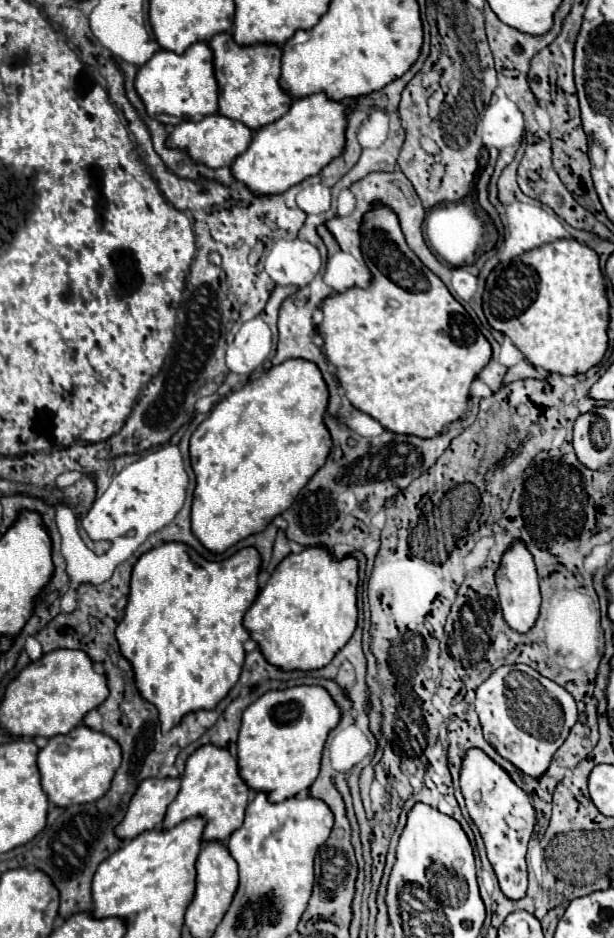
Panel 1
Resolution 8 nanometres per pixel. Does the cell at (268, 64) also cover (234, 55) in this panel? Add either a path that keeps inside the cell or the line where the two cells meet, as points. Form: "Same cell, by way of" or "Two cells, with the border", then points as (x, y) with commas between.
Same cell, by way of (245, 51)

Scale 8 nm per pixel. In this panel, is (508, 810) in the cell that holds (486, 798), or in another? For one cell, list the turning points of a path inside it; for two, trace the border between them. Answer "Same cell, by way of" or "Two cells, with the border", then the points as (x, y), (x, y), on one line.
Same cell, by way of (497, 804)

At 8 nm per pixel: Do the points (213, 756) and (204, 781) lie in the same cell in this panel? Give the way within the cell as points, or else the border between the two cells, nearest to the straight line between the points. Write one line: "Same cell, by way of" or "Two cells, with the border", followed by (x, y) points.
Same cell, by way of (224, 762)

